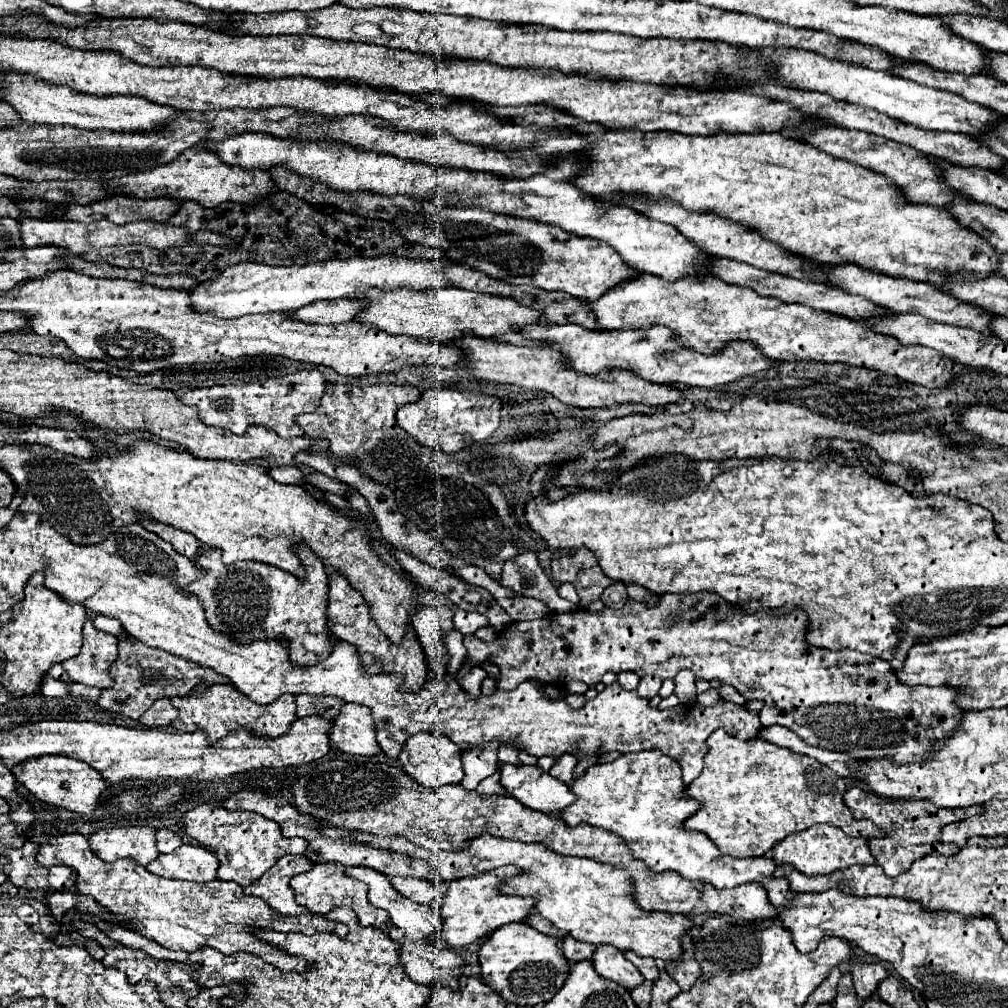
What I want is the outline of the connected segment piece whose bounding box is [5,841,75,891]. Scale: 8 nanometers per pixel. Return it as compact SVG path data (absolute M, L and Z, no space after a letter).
M25 841L21 849L11 849L9 863L5 865L5 875L17 887L25 889L55 889L71 891L75 885L75 871L71 867L43 867L37 863L35 855L39 845L35 841Z

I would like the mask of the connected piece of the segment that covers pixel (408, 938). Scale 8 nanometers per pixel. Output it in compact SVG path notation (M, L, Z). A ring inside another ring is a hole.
M347 867L345 873L353 879L359 879L363 883L367 883L369 887L369 901L375 907L387 909L391 921L395 923L395 927L405 931L405 939L403 939L403 949L401 949L401 961L405 965L407 975L411 977L411 981L415 983L423 983L423 985L431 985L431 983L439 983L439 985L447 985L449 989L455 989L455 985L459 985L459 977L463 975L459 969L465 965L465 961L447 945L443 945L435 933L441 929L441 921L439 921L439 911L431 905L419 905L407 897L401 897L389 883L389 879L381 873L375 873L375 869L365 869L365 867Z

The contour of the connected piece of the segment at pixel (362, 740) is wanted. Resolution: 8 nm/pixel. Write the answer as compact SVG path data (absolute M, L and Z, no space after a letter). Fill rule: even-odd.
M345 703L341 715L335 719L331 741L349 755L373 757L379 755L379 743L375 741L375 723L371 711L363 705Z

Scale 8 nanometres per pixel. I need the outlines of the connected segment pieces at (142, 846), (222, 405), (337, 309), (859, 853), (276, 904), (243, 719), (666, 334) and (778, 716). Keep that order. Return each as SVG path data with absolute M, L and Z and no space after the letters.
M111 827L101 829L89 837L91 851L103 861L115 861L129 857L139 865L147 865L157 859L155 829L151 827Z
M317 369L297 371L293 375L265 379L265 383L243 383L235 385L217 385L187 391L181 401L187 405L195 405L199 409L199 421L211 427L223 427L231 433L243 435L249 425L263 425L275 431L279 437L295 437L305 435L303 429L295 423L295 415L315 411L319 407L321 395L325 391L325 379Z
M339 299L339 301L315 301L313 305L301 307L291 315L305 323L321 323L321 325L337 325L347 323L363 311L363 299Z
M813 825L807 831L789 835L783 839L777 847L773 847L773 859L777 863L793 865L797 871L801 871L807 877L813 875L829 875L837 869L847 869L851 865L871 865L875 863L875 857L869 851L869 839L855 839L847 837L839 827L831 825Z
M285 855L281 857L255 885L245 887L243 891L247 895L257 895L265 903L269 903L271 909L275 909L281 915L301 915L307 913L305 907L299 907L295 903L295 895L289 887L289 879L295 873L305 873L305 869L311 869L313 863L305 855Z
M211 685L211 687L197 687L197 693L191 693L189 697L175 697L171 699L171 705L179 711L179 717L171 723L177 731L205 731L207 743L217 743L223 737L235 733L237 729L247 729L253 735L259 737L281 737L287 735L293 721L297 721L295 715L295 695L283 695L277 701L269 705L255 705L251 699L247 699L243 693L239 693L233 685Z
M531 325L531 327L523 327L521 329L523 335L533 335L533 339L541 339L541 341L549 341L553 347L557 347L565 357L571 359L571 367L575 371L583 371L583 373L601 373L601 371L611 371L611 369L619 369L619 371L631 371L647 381L653 383L663 383L663 385L685 385L685 387L723 387L727 383L757 375L761 371L767 371L773 367L773 361L769 357L765 357L763 353L759 353L759 349L747 341L733 341L731 345L727 345L723 349L723 353L717 355L703 355L693 351L691 347L675 341L675 333L667 327L649 327L649 329L635 329L635 331L589 331L581 325Z
M665 593L659 597L657 607L647 607L645 603L629 599L619 611L609 607L605 607L601 613L577 609L561 615L549 613L545 619L537 621L517 621L505 627L491 643L483 643L475 635L465 635L463 643L467 647L469 661L461 667L461 671L481 663L493 663L499 667L499 689L507 691L529 679L537 679L543 685L565 685L579 679L593 687L607 671L633 671L639 677L659 675L661 679L673 679L679 671L689 669L705 681L719 679L721 683L733 685L745 699L763 701L763 709L759 711L763 727L783 725L813 747L847 753L855 759L877 759L881 755L887 755L899 763L923 759L931 755L933 743L945 739L955 725L959 725L963 709L955 705L955 689L947 689L945 685L907 687L895 677L891 665L883 659L873 659L865 665L823 667L827 653L825 649L807 645L805 629L807 615L799 609L787 617L779 617L777 613L751 615L743 613L743 609L731 607L715 593Z

